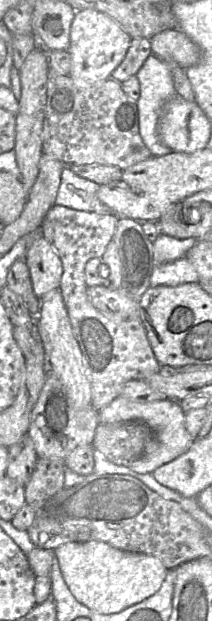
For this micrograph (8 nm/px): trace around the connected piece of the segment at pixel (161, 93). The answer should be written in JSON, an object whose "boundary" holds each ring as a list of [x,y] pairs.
{"boundary":[[[151,54],[136,77],[140,83],[139,132],[152,156],[172,152],[161,141],[159,121],[168,101],[177,95],[172,73],[167,62]]]}

